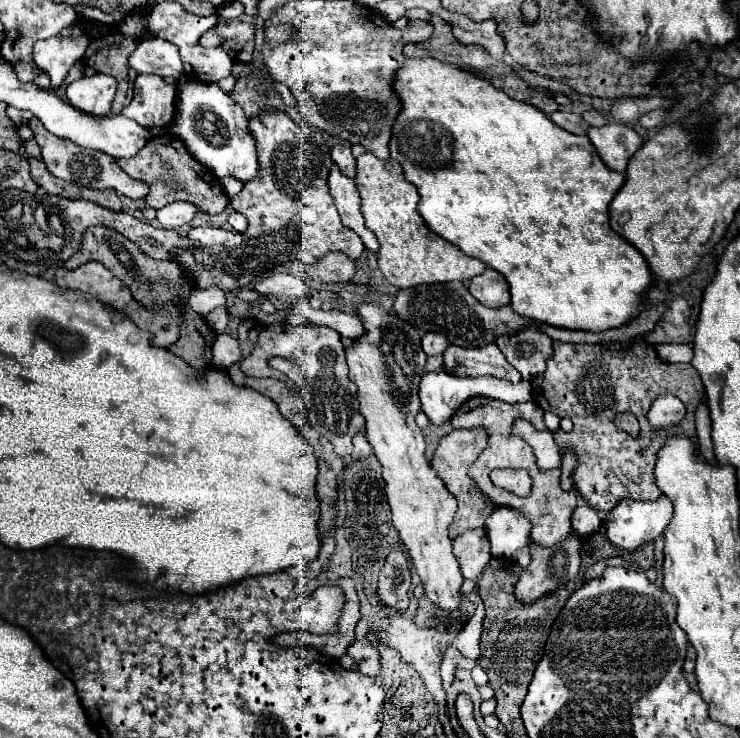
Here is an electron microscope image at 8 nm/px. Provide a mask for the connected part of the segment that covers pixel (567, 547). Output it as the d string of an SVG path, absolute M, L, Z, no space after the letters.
M571 533L563 545L557 543L557 547L537 547L535 543L531 543L531 563L521 573L521 577L515 585L517 599L521 603L533 603L541 597L547 597L549 593L555 593L559 587L565 587L569 581L573 581L581 569L579 547L581 547L581 541L575 533Z

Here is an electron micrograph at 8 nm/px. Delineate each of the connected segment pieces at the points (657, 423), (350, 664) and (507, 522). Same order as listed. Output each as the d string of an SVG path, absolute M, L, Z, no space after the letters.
M661 395L659 399L653 401L651 405L651 411L649 411L649 421L655 429L661 429L665 425L671 425L671 423L677 423L681 421L685 415L685 407L683 403L673 397L673 395Z
M361 637L355 639L351 643L351 647L347 649L345 657L341 659L343 667L347 669L355 669L361 671L365 675L377 675L381 665L379 665L379 651L375 649L375 645L369 641L369 637Z
M495 507L485 523L491 553L493 557L511 557L517 549L529 545L531 541L531 521L523 517L517 509L511 507Z

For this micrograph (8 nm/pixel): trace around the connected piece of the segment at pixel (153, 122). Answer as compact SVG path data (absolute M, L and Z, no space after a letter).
M139 75L131 103L121 111L143 127L167 127L175 117L177 87L157 75Z

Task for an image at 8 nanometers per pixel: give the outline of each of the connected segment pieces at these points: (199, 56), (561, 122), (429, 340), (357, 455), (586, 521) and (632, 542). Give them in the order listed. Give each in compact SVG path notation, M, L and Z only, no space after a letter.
M164 1L157 3L150 10L146 19L152 36L167 39L167 41L171 41L179 47L181 61L183 61L183 67L185 67L185 75L189 79L201 81L201 83L217 83L219 79L231 75L233 59L229 55L225 55L223 49L205 49L205 47L199 45L199 37L217 23L217 17L199 17L199 15L189 13L177 1Z
M555 111L549 115L553 119L555 125L567 129L569 133L575 133L575 135L587 135L587 129L589 129L589 123L581 117L581 115L575 115L571 111Z
M427 333L421 339L421 347L425 351L425 355L441 355L451 343L445 339L445 335L437 335L437 333Z
M359 433L359 435L353 437L353 445L355 445L355 449L353 449L351 457L353 457L355 461L357 461L357 459L365 459L365 457L369 457L371 447L369 447L369 443L367 443L367 439L365 439L363 433Z
M579 505L579 507L575 507L575 511L571 515L571 525L579 537L587 537L587 535L599 531L601 519L595 509L591 509L587 505Z
M663 495L655 501L621 499L605 517L605 535L611 545L621 547L625 551L635 551L641 545L653 543L655 537L659 537L665 531L665 523L669 523L669 515L671 515L671 503Z

